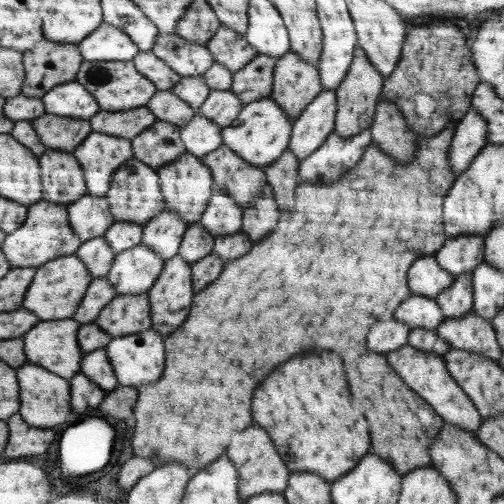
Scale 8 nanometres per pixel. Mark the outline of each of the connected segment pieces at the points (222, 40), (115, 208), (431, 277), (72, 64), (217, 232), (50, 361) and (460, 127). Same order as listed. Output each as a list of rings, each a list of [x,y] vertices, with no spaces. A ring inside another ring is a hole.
[[[223,25],[206,44],[206,48],[218,64],[226,66],[232,73],[240,71],[258,54],[257,49],[249,44],[245,34]]]
[[[130,159],[126,168],[118,167],[118,176],[114,176],[114,188],[110,188],[110,196],[105,196],[109,212],[115,221],[136,222],[140,226],[148,223],[165,211],[165,200],[160,186],[160,176],[156,169],[150,168],[142,161]]]
[[[435,255],[422,256],[414,268],[410,268],[410,293],[436,298],[442,291],[453,286],[454,274],[437,262]]]
[[[41,40],[32,51],[24,53],[25,84],[22,93],[28,98],[42,98],[57,85],[76,81],[83,62],[84,57],[76,44]]]
[[[216,187],[200,222],[213,238],[234,235],[242,228],[243,213],[231,197]]]
[[[73,318],[38,324],[38,328],[30,332],[30,336],[24,336],[24,354],[27,362],[40,364],[42,368],[49,369],[58,376],[71,379],[81,372],[82,363],[84,363],[84,354],[78,338],[80,328],[79,322]]]
[[[476,110],[466,112],[457,122],[449,151],[450,165],[453,166],[452,172],[456,176],[465,172],[487,142],[488,126],[486,126],[486,120]]]

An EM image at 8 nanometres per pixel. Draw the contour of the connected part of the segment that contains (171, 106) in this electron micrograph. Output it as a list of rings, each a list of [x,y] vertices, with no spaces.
[[[158,90],[147,106],[156,114],[157,120],[170,122],[180,128],[186,126],[198,112],[172,90]]]

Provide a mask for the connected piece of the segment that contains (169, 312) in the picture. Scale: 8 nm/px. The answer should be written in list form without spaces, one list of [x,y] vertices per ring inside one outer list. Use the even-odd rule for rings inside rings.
[[[180,254],[165,261],[160,278],[148,291],[154,330],[162,336],[178,330],[190,312],[194,296],[188,261]]]

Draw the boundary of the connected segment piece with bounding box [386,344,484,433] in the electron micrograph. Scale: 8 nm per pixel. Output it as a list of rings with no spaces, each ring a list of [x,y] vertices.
[[[406,344],[394,352],[388,352],[387,358],[389,364],[393,366],[398,376],[402,378],[418,393],[437,410],[438,416],[448,424],[458,424],[458,428],[464,428],[466,432],[476,433],[481,423],[484,422],[481,413],[477,406],[473,403],[458,383],[448,374],[446,370],[446,362],[442,356],[434,354],[434,352],[422,352],[412,346]]]

